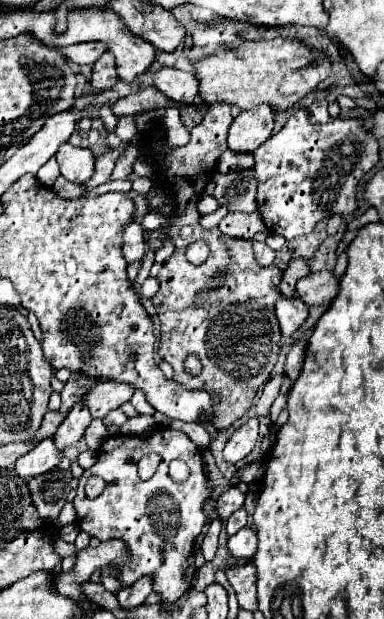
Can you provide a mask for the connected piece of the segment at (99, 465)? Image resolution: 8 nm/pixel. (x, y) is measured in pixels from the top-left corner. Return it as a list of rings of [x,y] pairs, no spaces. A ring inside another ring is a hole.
[[[158,427],[150,435],[116,435],[108,439],[108,443],[112,445],[112,451],[102,451],[98,455],[98,461],[88,471],[84,471],[80,479],[80,485],[76,489],[78,495],[72,501],[76,509],[76,523],[90,537],[98,537],[100,541],[116,537],[128,545],[130,557],[126,567],[122,567],[118,573],[112,569],[122,585],[130,585],[142,575],[150,575],[154,577],[154,591],[162,595],[162,601],[172,603],[192,587],[196,571],[192,545],[206,523],[202,507],[212,493],[212,481],[206,475],[202,451],[184,431],[170,427]],[[150,453],[158,453],[162,461],[154,477],[142,481],[136,467],[138,461]],[[172,459],[180,459],[190,467],[190,477],[186,481],[176,483],[168,477],[168,463]],[[94,475],[102,477],[106,481],[106,487],[102,495],[88,499],[84,485]],[[172,515],[174,523],[170,521]]]

